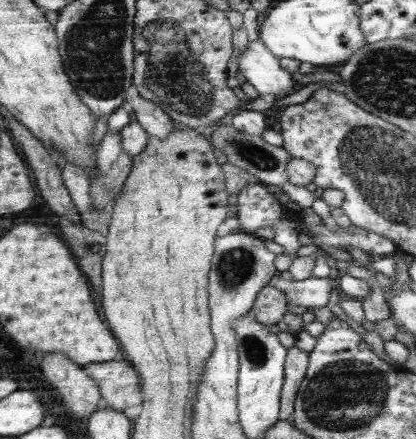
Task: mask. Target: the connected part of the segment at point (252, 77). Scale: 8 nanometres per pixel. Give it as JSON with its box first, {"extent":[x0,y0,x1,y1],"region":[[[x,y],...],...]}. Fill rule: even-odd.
{"extent":[237,41,299,98],"region":[[[263,41],[249,42],[237,66],[238,72],[260,95],[274,94],[278,98],[285,98],[299,89],[293,73],[283,67],[280,57]]]}

